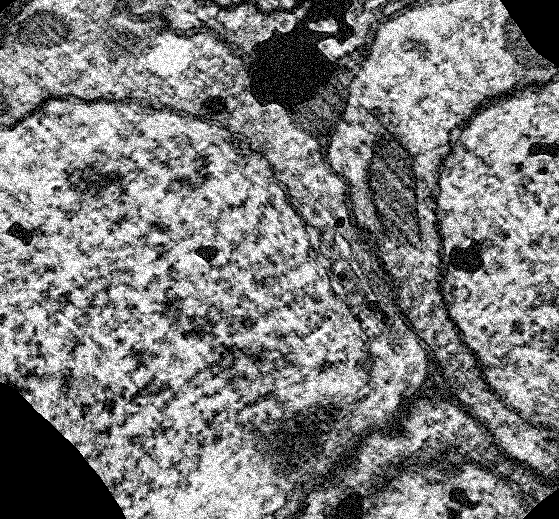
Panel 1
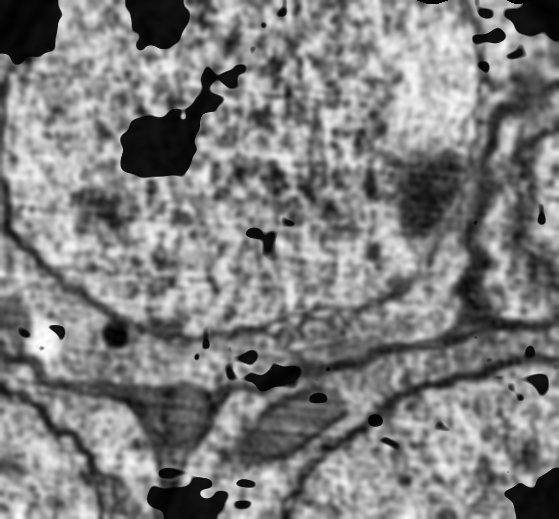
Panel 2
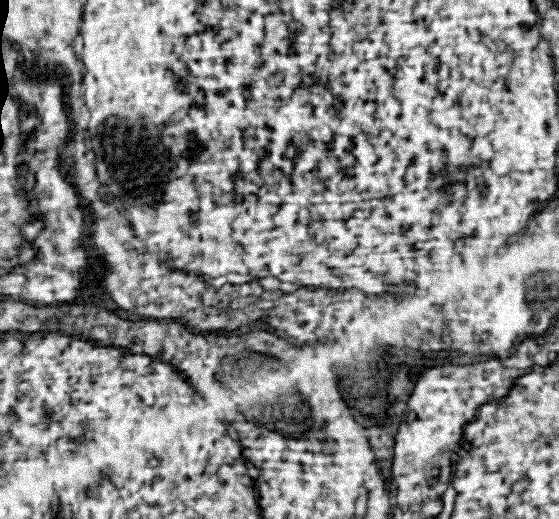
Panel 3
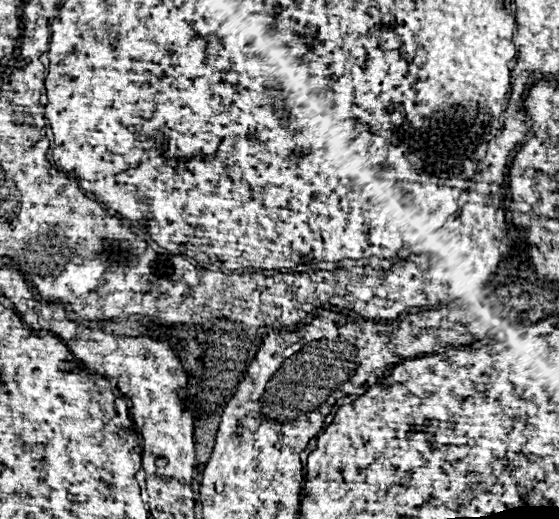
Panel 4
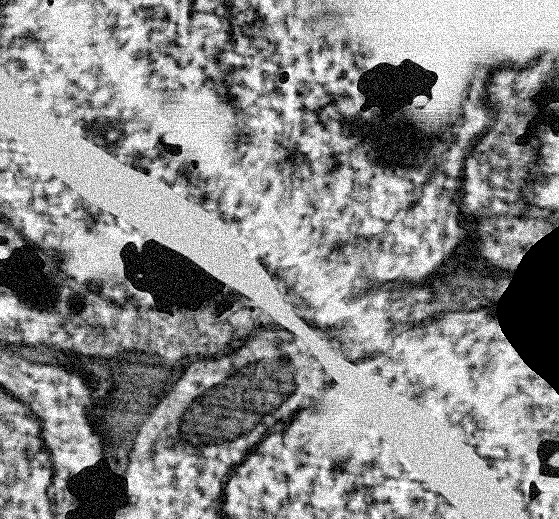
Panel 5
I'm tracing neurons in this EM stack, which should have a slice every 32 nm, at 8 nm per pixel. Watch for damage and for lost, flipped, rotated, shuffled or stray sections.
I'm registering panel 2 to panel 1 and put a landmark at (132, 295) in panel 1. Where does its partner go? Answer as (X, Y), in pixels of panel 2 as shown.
(212, 150)

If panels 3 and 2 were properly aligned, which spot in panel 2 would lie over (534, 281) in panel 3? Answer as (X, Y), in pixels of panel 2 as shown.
(16, 308)

